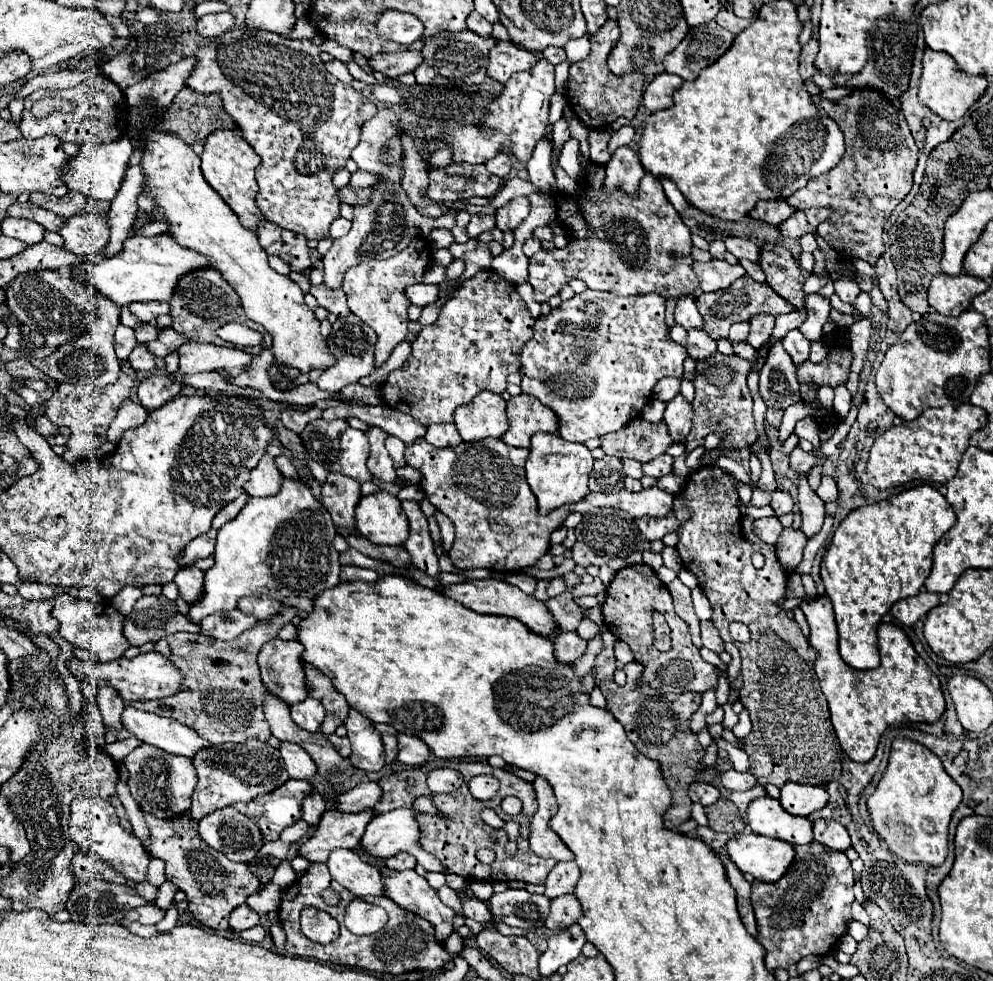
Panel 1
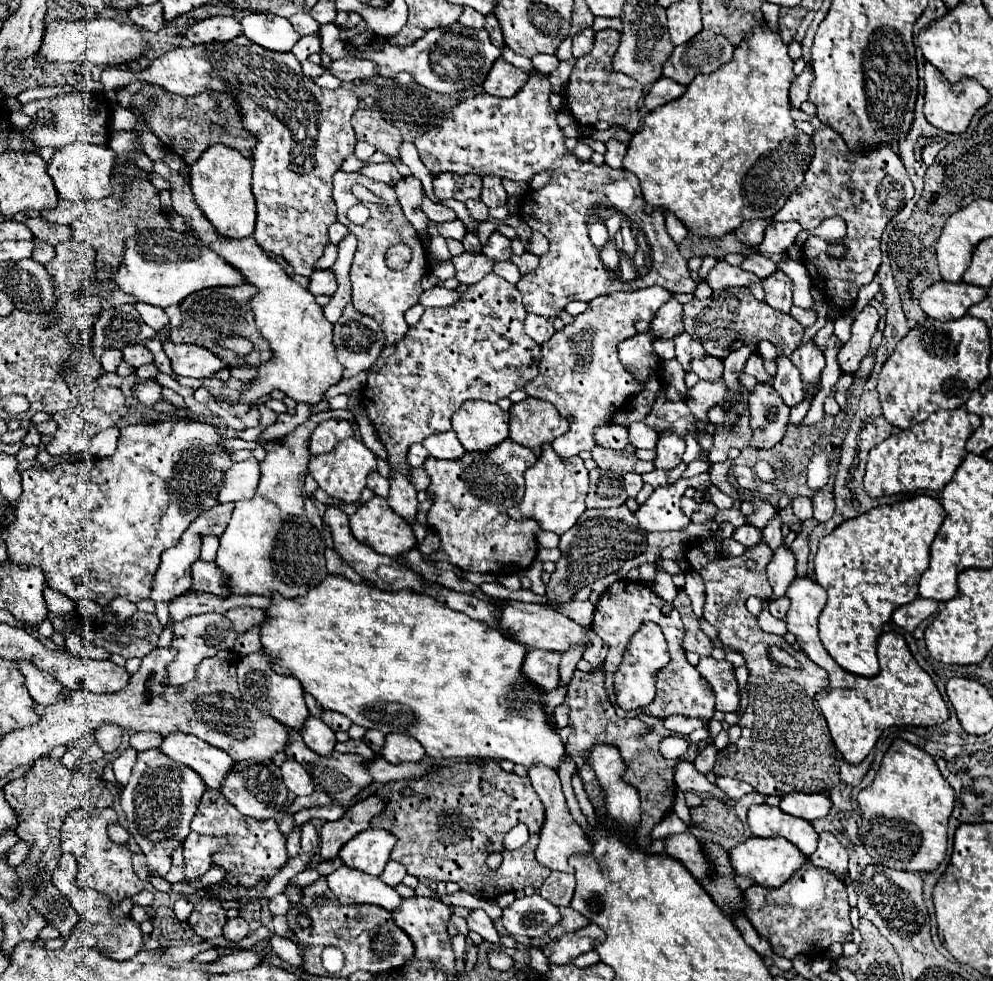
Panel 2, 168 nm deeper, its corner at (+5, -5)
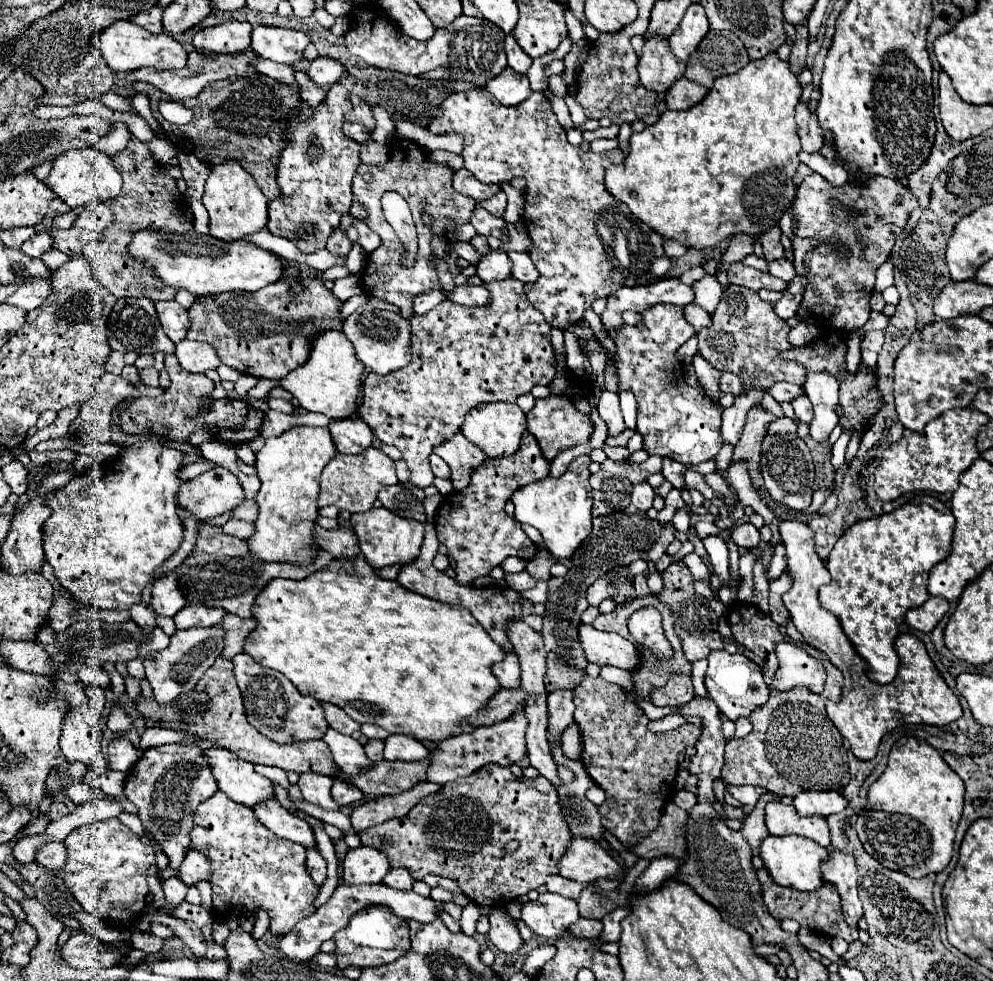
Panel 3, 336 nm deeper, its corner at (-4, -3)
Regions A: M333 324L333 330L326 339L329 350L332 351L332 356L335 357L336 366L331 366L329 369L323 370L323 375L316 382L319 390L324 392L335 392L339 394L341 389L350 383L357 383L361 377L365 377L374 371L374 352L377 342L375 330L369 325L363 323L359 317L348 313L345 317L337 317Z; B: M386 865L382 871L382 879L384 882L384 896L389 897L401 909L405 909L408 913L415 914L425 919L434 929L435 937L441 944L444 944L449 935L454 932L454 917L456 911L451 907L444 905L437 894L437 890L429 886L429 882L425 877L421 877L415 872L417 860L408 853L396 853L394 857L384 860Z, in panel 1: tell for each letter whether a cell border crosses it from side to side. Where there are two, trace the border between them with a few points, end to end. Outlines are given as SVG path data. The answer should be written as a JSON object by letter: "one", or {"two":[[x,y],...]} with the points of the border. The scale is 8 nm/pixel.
{"A":"one","B":{"two":[[385,868],[388,867],[400,871],[406,868],[413,869]]}}

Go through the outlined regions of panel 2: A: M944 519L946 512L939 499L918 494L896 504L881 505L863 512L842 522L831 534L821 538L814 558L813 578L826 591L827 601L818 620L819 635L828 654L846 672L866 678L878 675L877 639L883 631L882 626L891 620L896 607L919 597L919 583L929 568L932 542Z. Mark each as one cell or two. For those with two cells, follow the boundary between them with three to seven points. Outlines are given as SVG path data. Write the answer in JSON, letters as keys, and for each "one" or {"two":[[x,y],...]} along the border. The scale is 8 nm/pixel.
{"A":"one"}

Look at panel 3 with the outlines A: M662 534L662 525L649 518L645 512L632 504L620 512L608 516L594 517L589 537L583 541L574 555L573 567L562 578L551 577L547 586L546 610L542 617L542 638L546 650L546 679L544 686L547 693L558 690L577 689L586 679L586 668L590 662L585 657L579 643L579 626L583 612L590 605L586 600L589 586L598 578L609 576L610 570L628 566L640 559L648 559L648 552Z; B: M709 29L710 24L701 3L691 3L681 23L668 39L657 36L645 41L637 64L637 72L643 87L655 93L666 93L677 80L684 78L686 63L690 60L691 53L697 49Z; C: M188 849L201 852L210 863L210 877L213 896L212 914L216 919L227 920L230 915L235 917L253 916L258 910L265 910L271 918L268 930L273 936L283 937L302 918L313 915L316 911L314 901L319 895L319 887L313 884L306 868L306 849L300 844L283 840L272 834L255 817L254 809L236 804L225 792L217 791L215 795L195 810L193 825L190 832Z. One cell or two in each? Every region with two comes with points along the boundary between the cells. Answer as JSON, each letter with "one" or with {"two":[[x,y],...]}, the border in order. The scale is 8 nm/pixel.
{"A":"one","B":{"two":[[668,39],[670,51],[685,63]]},"C":"one"}

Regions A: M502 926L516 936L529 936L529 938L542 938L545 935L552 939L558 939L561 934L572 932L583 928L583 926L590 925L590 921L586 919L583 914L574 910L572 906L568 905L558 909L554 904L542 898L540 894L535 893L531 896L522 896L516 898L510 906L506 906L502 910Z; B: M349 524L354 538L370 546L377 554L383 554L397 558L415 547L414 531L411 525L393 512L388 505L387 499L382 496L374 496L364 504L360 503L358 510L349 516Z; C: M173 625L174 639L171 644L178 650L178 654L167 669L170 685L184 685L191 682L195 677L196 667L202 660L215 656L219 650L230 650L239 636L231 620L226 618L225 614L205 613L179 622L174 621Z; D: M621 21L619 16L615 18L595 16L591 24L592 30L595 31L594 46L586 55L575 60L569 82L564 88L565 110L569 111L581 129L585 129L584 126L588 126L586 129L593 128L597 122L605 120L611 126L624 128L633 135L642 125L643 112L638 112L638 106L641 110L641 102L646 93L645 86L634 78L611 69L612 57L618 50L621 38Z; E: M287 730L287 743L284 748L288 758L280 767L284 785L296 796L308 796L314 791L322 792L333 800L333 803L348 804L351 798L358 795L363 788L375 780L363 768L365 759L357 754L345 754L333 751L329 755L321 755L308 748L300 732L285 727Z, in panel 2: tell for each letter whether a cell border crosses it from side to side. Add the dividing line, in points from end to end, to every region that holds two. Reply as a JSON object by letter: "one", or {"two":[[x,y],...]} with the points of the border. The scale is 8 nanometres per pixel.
{"A":{"two":[[559,909],[560,918],[546,932],[547,934]]},"B":"one","C":"one","D":{"two":[[595,32],[600,29],[613,28],[620,33]]},"E":{"two":[[288,758],[297,761],[305,769],[311,777],[315,790]]}}

